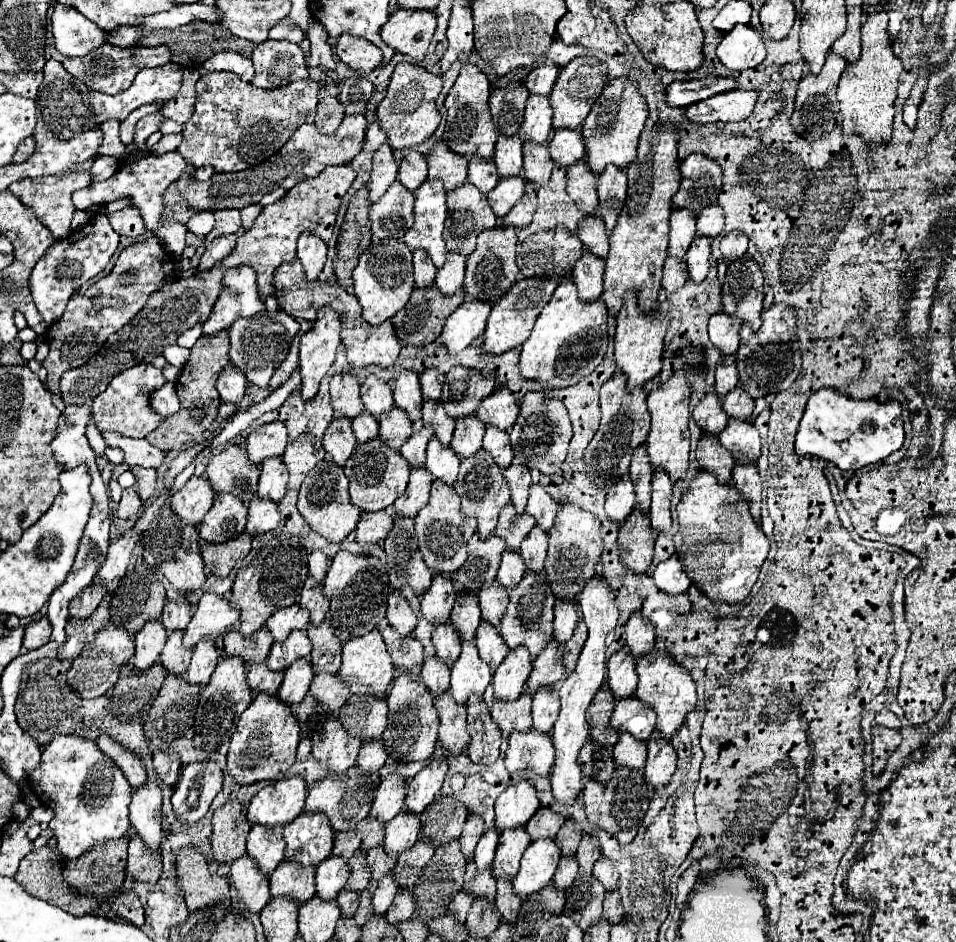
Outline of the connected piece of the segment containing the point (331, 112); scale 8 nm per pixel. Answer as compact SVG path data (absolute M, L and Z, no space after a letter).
M326 97L318 103L318 113L316 113L314 125L320 133L332 135L338 129L338 125L342 123L342 119L344 119L344 107L336 97Z

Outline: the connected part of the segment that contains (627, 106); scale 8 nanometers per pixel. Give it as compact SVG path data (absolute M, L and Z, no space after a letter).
M614 79L610 81L602 95L592 105L588 117L582 123L582 137L586 145L586 163L592 169L592 173L600 175L606 165L616 165L624 169L628 163L636 159L636 147L638 137L644 129L648 117L648 107L638 93L638 85L632 79Z

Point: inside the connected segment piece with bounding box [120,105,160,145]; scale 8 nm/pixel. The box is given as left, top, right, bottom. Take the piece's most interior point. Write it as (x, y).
(128, 126)

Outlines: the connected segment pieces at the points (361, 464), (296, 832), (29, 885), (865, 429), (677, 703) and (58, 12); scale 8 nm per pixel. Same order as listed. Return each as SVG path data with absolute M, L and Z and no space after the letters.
M374 439L370 443L356 445L354 453L344 463L344 473L350 479L348 493L350 493L352 505L360 507L362 511L382 511L382 509L388 509L400 495L404 495L410 467L398 451L392 451L380 439Z
M302 813L284 827L284 859L300 863L300 867L320 865L332 853L332 837L334 831L326 815Z
M42 847L38 851L32 851L28 853L22 861L20 861L20 867L18 867L18 873L16 873L16 881L32 895L32 897L38 897L42 901L48 901L52 905L58 905L60 909L68 911L70 915L86 915L86 913L96 913L96 901L92 897L82 897L78 895L76 891L72 891L64 879L62 879L62 869L64 869L64 859L60 857L58 849L48 849L48 847Z
M820 389L808 399L804 417L796 433L798 455L820 457L844 471L856 471L864 465L878 463L890 453L898 451L902 443L902 405L896 399L890 399L886 403L878 403L876 399L854 401L832 389Z
M658 651L640 657L636 663L636 673L638 673L636 699L656 711L658 715L656 729L666 741L670 741L672 735L684 725L686 715L692 711L692 707L696 707L696 685L684 667L676 665L668 653Z
M56 3L54 13L52 13L52 33L56 41L56 49L66 55L66 57L84 57L88 51L104 45L104 31L96 27L92 21L88 21L80 11Z

